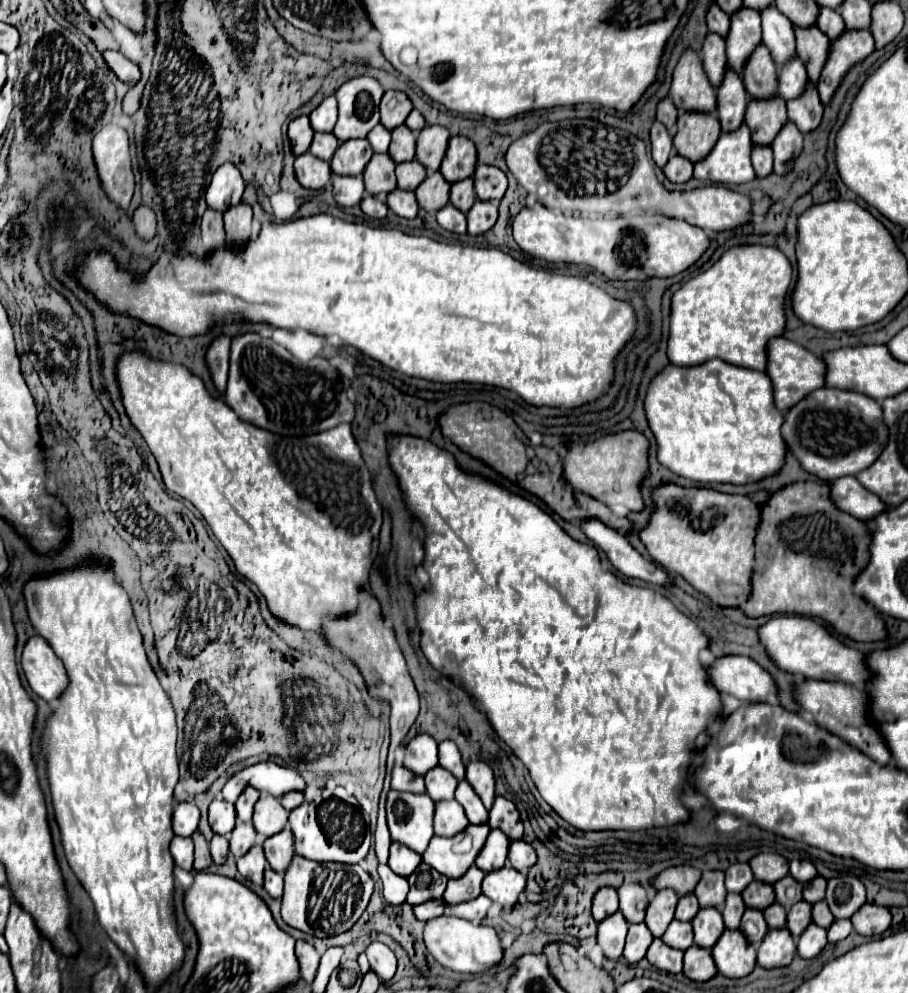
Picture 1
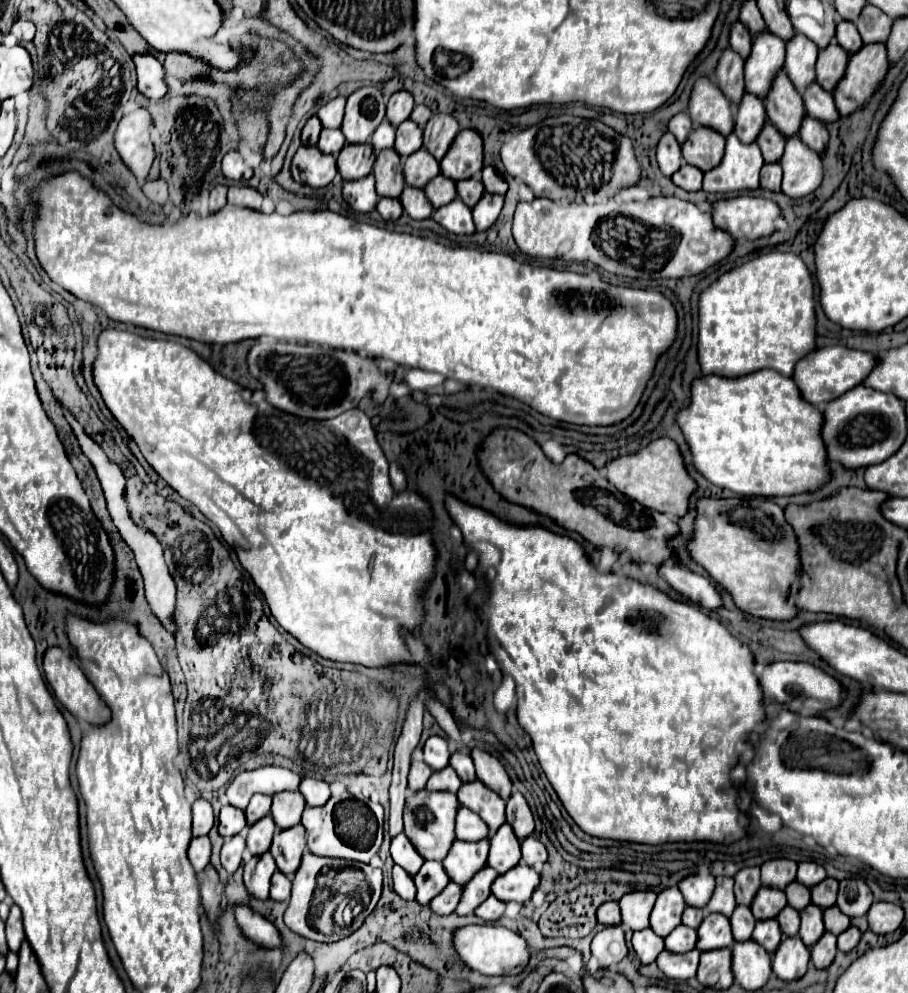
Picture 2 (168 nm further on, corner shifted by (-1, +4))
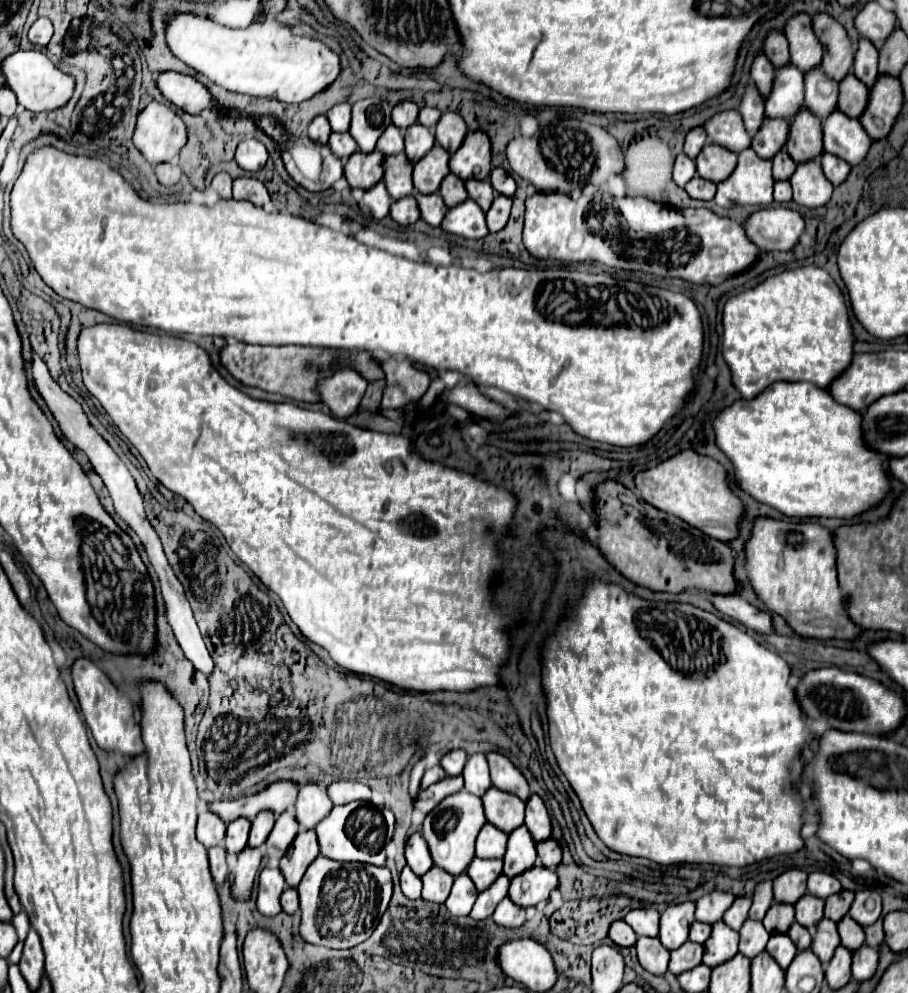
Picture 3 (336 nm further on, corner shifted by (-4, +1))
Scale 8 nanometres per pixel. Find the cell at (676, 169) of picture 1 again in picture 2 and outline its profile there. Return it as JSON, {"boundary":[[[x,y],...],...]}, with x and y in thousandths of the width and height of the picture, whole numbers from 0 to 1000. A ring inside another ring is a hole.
{"boundary":[[[754,164],[739,180],[741,180],[743,186],[748,186],[754,192],[770,192],[772,182],[774,182],[774,174],[768,168],[761,168],[761,166]]]}

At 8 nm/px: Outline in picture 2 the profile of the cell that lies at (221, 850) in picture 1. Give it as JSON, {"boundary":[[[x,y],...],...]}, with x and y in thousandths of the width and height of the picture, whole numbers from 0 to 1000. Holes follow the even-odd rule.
{"boundary":[[[265,837],[263,841],[250,845],[246,855],[243,855],[243,871],[252,881],[257,881],[261,877],[261,873],[265,871],[265,861],[270,855],[270,843],[272,843],[272,837]]]}

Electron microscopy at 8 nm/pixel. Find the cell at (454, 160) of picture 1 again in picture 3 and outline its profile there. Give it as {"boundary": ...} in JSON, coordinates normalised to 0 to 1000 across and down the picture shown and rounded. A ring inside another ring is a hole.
{"boundary":[[[531,131],[515,133],[509,147],[502,151],[502,155],[496,159],[496,173],[502,175],[507,181],[533,181],[540,175],[540,141]]]}

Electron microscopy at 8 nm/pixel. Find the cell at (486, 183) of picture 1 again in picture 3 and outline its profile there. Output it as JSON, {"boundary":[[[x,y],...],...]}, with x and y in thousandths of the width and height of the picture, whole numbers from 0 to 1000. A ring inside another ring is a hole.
{"boundary":[[[544,169],[542,171],[542,189],[548,195],[564,197],[568,193],[568,183],[566,183],[566,179],[555,169]]]}

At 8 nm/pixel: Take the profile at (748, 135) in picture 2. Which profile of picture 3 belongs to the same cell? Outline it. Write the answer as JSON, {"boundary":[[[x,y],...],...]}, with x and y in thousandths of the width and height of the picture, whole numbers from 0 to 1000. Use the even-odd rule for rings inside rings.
{"boundary":[[[841,119],[833,135],[828,137],[826,149],[837,159],[850,159],[859,149],[863,149],[866,143],[866,119]]]}

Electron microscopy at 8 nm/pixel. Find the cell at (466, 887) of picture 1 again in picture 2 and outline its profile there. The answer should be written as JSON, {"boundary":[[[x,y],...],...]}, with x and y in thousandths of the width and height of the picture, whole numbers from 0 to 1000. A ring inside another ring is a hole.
{"boundary":[[[541,873],[530,875],[512,893],[510,893],[510,903],[503,913],[503,921],[517,921],[541,901],[541,889],[547,885],[550,879],[545,879]]]}

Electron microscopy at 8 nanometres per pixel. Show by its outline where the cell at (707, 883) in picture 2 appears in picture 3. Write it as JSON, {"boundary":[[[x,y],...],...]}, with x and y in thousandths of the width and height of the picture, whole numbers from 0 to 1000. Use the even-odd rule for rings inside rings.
{"boundary":[[[784,896],[782,900],[775,900],[773,904],[767,906],[767,926],[778,928],[778,931],[786,931],[795,926],[795,920],[800,912],[804,912],[806,906],[808,906],[806,898]]]}

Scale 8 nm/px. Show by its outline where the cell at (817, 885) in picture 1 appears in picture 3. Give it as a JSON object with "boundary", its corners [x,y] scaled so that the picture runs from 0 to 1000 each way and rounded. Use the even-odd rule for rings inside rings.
{"boundary":[[[925,896],[925,898],[916,900],[914,904],[910,904],[907,922],[923,928],[934,918],[938,906],[941,906],[941,898],[936,898],[936,896]]]}

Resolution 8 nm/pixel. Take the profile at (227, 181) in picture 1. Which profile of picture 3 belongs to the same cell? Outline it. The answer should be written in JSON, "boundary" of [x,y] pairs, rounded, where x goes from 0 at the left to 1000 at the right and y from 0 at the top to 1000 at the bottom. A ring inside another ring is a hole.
{"boundary":[[[267,141],[260,149],[260,157],[258,157],[260,165],[271,171],[271,173],[284,173],[286,169],[291,169],[293,161],[295,161],[295,153],[291,149],[289,143],[284,141]]]}

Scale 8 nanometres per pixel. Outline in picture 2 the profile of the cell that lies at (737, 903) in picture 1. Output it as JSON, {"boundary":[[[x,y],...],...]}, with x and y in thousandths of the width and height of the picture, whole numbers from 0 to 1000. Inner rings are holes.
{"boundary":[[[814,911],[812,917],[805,921],[805,934],[807,934],[809,948],[823,948],[823,946],[827,946],[827,938],[831,936],[831,930],[834,927],[827,921],[827,915]]]}

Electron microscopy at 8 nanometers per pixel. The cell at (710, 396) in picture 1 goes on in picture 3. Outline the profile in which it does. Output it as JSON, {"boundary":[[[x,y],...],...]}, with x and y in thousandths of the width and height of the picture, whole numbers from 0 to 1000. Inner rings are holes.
{"boundary":[[[852,385],[835,401],[808,403],[806,409],[795,411],[786,423],[789,449],[802,459],[808,469],[808,485],[830,504],[846,508],[870,522],[910,520],[938,522],[956,514],[978,495],[980,485],[974,473],[976,461],[956,453],[949,445],[947,417],[914,403],[912,393],[892,389],[890,385]]]}

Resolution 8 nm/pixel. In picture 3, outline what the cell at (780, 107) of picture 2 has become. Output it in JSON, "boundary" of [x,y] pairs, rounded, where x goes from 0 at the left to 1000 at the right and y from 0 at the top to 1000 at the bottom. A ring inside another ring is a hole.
{"boundary":[[[881,109],[870,119],[866,151],[877,163],[901,159],[901,155],[905,155],[905,127],[903,121],[899,123],[899,117],[890,109]]]}

